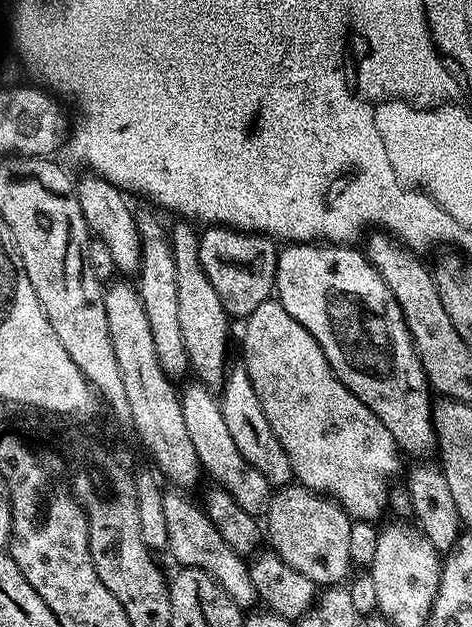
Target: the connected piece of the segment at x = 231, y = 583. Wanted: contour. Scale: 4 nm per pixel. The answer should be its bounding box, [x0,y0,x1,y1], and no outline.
[163,490,257,609]

